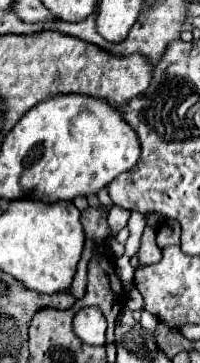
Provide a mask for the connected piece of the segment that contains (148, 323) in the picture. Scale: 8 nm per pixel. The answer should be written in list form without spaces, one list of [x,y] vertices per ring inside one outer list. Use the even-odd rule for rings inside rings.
[[[143,311],[139,325],[141,325],[141,329],[143,329],[145,333],[149,333],[149,335],[153,335],[153,337],[155,337],[155,329],[157,329],[157,323],[159,323],[159,321],[157,321],[155,317],[151,317],[151,313]]]

